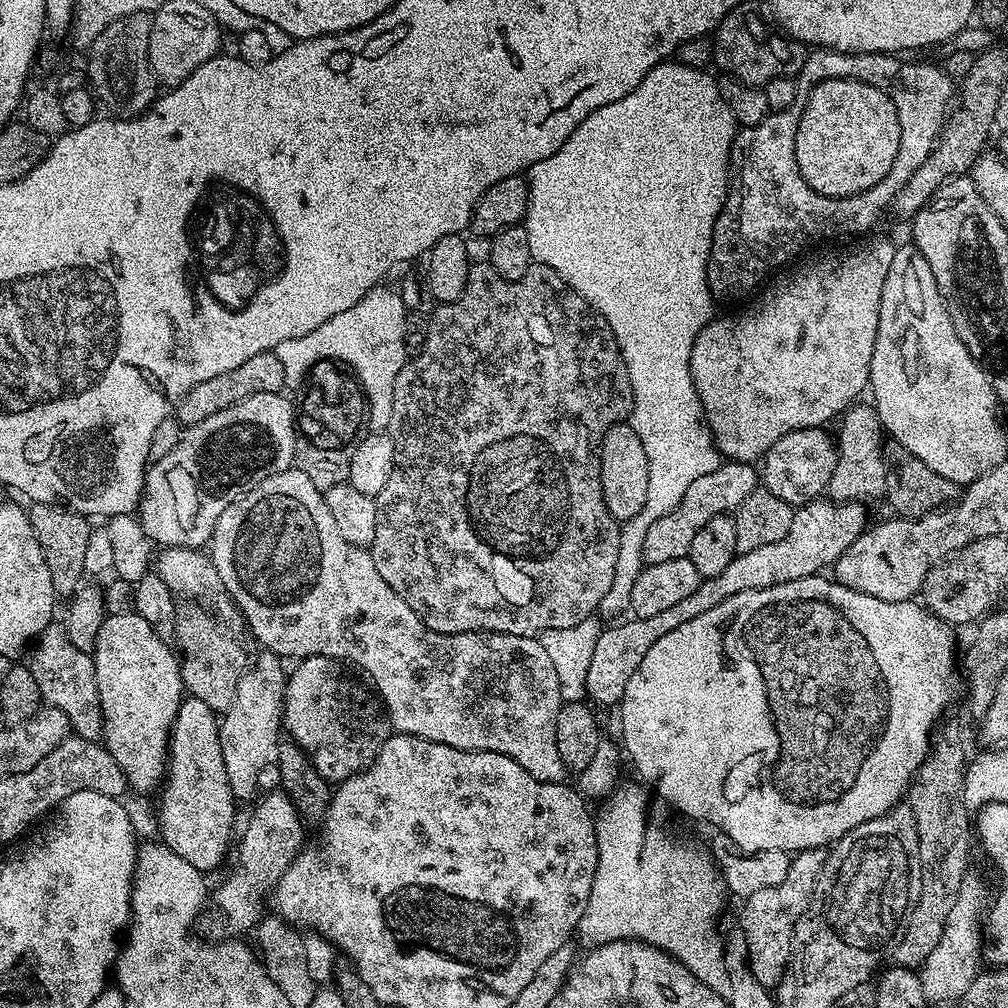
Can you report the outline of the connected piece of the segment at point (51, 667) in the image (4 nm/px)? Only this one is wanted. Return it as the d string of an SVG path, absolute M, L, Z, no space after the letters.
M53 622L31 645L30 667L34 682L38 682L41 701L47 707L62 710L70 722L72 732L84 740L99 741L104 734L104 715L96 681L96 662L89 653L78 650L59 623Z

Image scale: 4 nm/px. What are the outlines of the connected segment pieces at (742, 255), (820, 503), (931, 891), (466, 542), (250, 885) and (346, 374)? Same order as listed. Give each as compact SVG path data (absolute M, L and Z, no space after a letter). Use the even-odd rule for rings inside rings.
M812 48L802 70L794 77L798 86L798 98L794 98L794 103L786 106L786 110L769 111L768 116L762 118L762 122L749 128L741 127L737 131L732 143L728 199L725 200L724 209L721 210L714 226L712 249L708 261L708 289L713 297L725 296L728 300L736 300L747 292L755 293L773 273L780 270L775 268L782 267L791 256L799 257L801 255L799 252L807 244L816 244L819 240L844 242L847 241L844 240L847 236L858 235L860 227L872 228L879 222L880 211L887 204L889 207L895 201L902 186L906 186L906 182L914 178L914 172L930 158L946 127L950 109L954 104L954 82L944 73L943 67L915 64L908 59L912 58L901 59L899 55L887 52L839 52L833 48ZM827 79L854 79L888 93L894 106L897 107L901 124L901 144L898 146L898 154L888 176L882 178L877 185L870 186L868 191L844 199L815 192L799 172L798 162L795 160L795 135L812 87L826 82Z
M831 498L801 504L795 509L794 522L790 522L790 530L786 533L786 538L782 538L782 542L737 554L730 566L722 570L722 574L701 579L698 590L694 590L690 598L681 598L676 605L661 610L659 614L636 616L632 620L624 618L620 620L621 624L616 624L613 628L605 627L594 646L590 670L586 672L587 699L593 705L619 705L626 690L626 682L630 682L634 670L642 666L642 658L646 658L650 646L654 646L658 638L670 634L670 630L678 630L678 626L690 622L690 618L698 618L698 614L706 614L706 610L714 610L714 606L722 606L726 598L815 576L827 564L828 567L835 565L842 553L869 527L870 519L868 520L868 512L864 508L867 507L860 502L837 502Z
M945 719L935 729L928 756L912 777L906 793L907 807L912 809L918 834L918 862L922 862L922 890L910 914L910 926L896 943L890 956L901 968L919 969L930 958L946 918L958 902L958 890L969 875L968 855L974 848L974 824L968 820L966 803L966 759L964 760L964 728L956 720Z
M473 264L468 269L466 278L466 290L454 302L449 304L437 303L430 313L424 334L424 344L415 353L416 356L409 359L398 370L398 378L394 378L394 406L390 409L386 424L390 429L392 442L396 446L396 468L390 474L390 482L376 496L378 506L378 526L374 530L374 542L370 546L374 570L382 574L382 578L395 590L397 594L418 614L418 618L430 629L438 634L462 634L463 632L505 632L506 634L518 634L519 636L539 637L546 630L562 630L570 626L578 626L578 622L589 619L599 609L602 598L605 597L610 584L614 582L614 568L618 561L620 524L606 510L606 502L602 498L602 482L600 481L600 443L610 430L610 426L627 421L632 414L632 387L630 386L630 374L626 370L626 362L620 353L620 343L616 341L616 335L610 330L604 316L599 316L591 306L582 299L574 289L550 266L545 264L533 264L517 280L504 280L497 274L491 264Z
M283 790L268 792L264 797L251 805L252 813L248 816L248 825L240 836L240 845L235 845L236 872L232 872L220 885L214 888L214 904L224 919L225 933L251 933L262 919L272 887L286 874L286 870L294 862L294 858L305 847L304 827L299 810ZM257 803L257 804L256 804ZM256 804L256 805L255 805ZM261 911L261 912L260 912Z
M320 360L309 372L303 392L300 404L298 400L299 435L320 452L347 453L357 443L360 427L366 424L364 390L355 372L339 360Z

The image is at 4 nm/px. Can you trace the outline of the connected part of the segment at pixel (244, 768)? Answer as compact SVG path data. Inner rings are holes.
M264 650L259 654L261 656L251 661L248 671L242 674L238 682L235 704L230 705L220 720L222 762L226 762L230 790L240 802L251 801L257 795L260 775L280 758L278 746L282 739L286 668L280 665L283 664L281 657L273 652Z

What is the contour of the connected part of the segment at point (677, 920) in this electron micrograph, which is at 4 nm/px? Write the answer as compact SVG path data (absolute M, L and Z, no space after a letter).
M639 783L636 784L628 784L625 788L623 786L617 787L612 795L599 805L599 808L601 807L600 813L598 811L595 813L594 823L596 825L596 837L598 838L598 870L594 870L594 886L590 886L590 902L586 902L586 910L578 922L575 935L578 940L580 936L581 941L579 940L579 943L581 945L584 943L583 947L588 950L600 948L603 944L609 944L615 940L638 940L642 944L653 944L655 948L660 948L663 952L669 952L672 956L675 956L677 960L682 962L682 966L686 966L686 970L690 970L690 974L694 974L694 978L698 978L698 982L710 986L710 990L714 990L723 1000L728 1001L730 994L734 994L734 989L730 987L730 974L726 970L726 962L724 961L725 937L722 935L722 928L720 932L719 926L716 925L716 919L719 918L720 911L724 908L726 889L722 883L716 861L705 849L703 852L702 849L695 848L692 844L683 844L682 841L675 840L670 833L663 832L658 825L651 824L648 821L649 793Z

